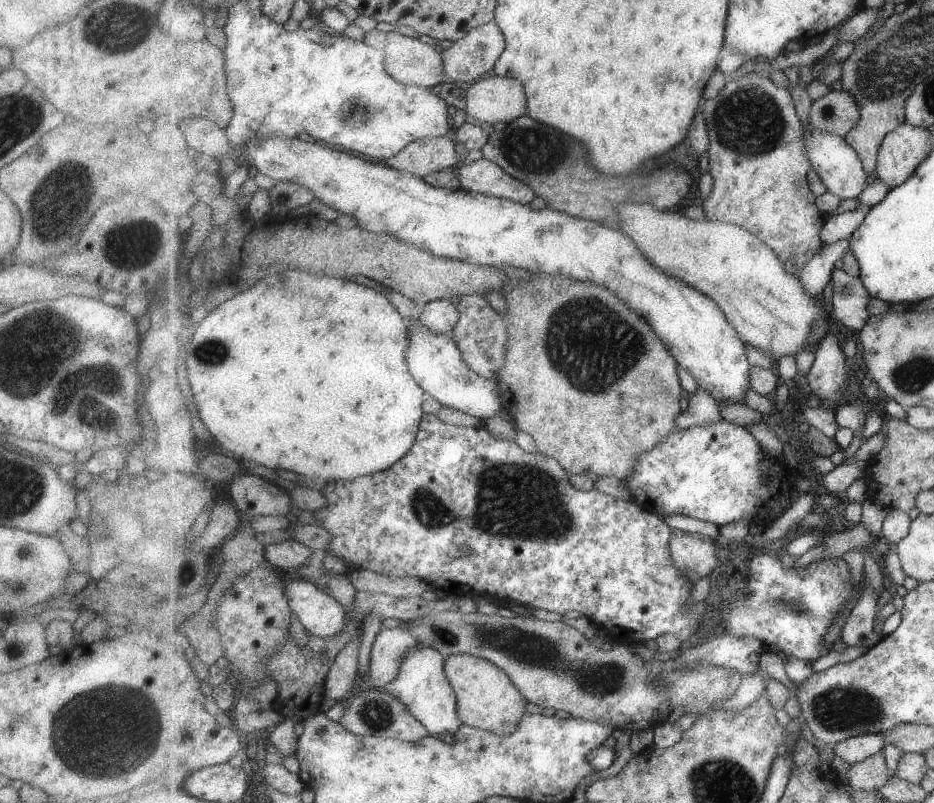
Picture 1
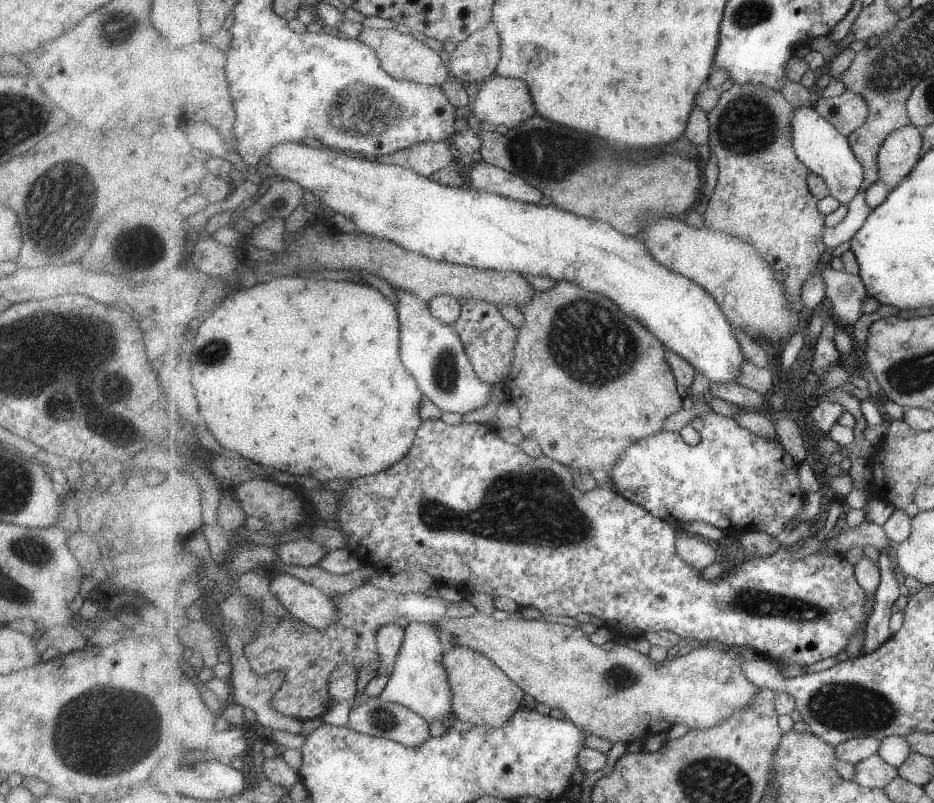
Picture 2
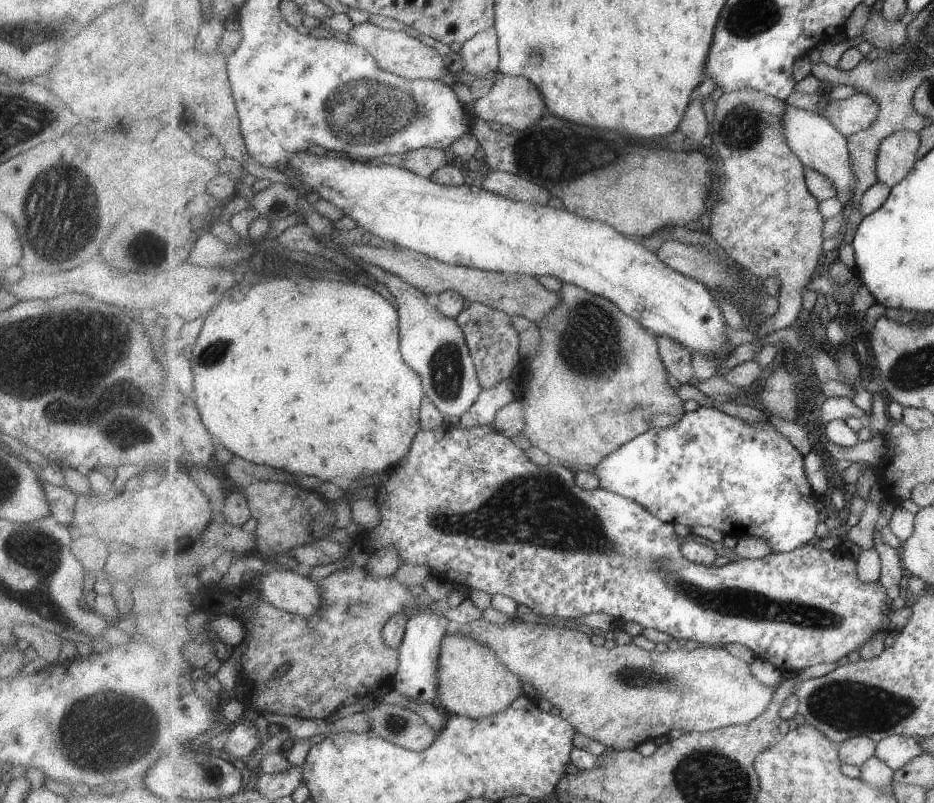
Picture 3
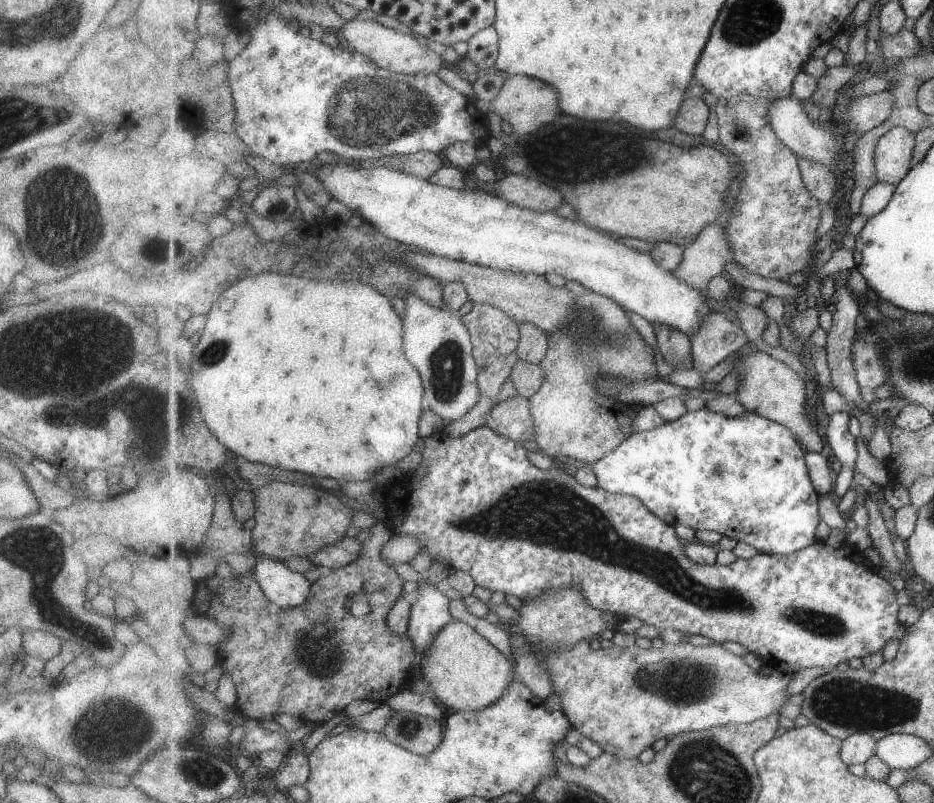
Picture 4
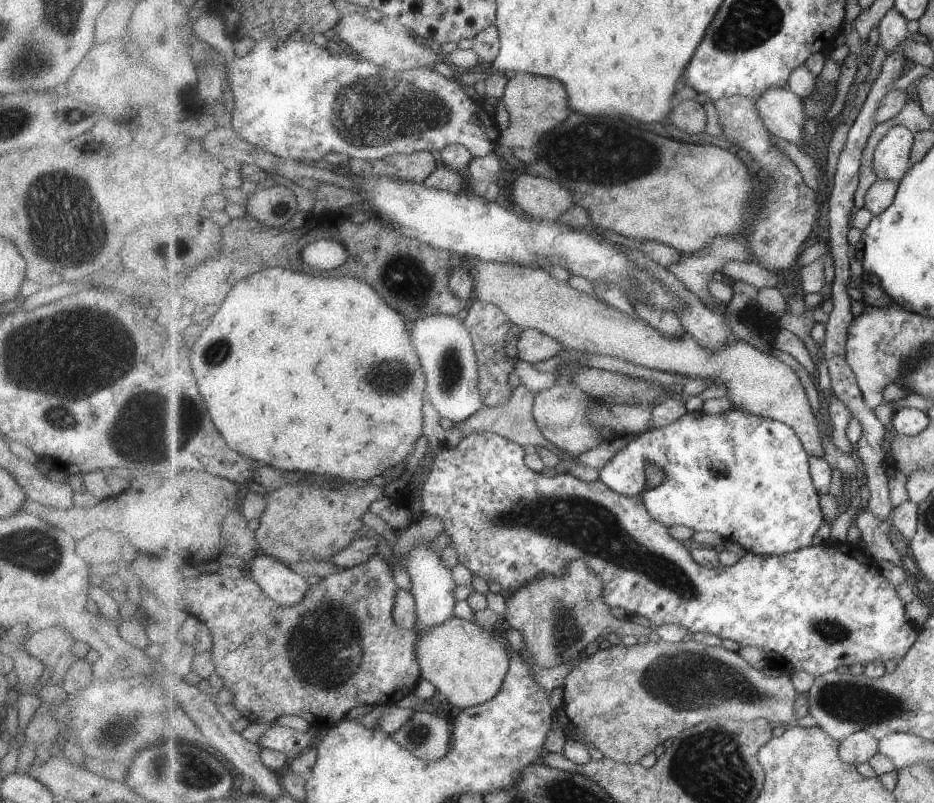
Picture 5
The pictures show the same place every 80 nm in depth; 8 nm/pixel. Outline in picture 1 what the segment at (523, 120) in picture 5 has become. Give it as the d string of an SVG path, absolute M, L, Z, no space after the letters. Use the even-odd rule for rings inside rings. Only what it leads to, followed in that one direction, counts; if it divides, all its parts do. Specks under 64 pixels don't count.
M492 73L479 78L473 84L466 85L465 89L467 91L467 114L473 118L483 120L491 125L495 122L505 122L508 125L520 116L528 114L528 98L522 80Z

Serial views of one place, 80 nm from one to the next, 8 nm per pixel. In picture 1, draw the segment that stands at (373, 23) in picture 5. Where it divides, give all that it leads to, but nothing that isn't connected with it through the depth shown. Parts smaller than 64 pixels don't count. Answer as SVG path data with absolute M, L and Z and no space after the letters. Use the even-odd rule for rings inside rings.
M371 29L366 33L364 41L386 54L387 72L400 83L433 88L449 80L444 58L438 46L424 44L418 37L405 36L397 31L381 32L377 29Z

